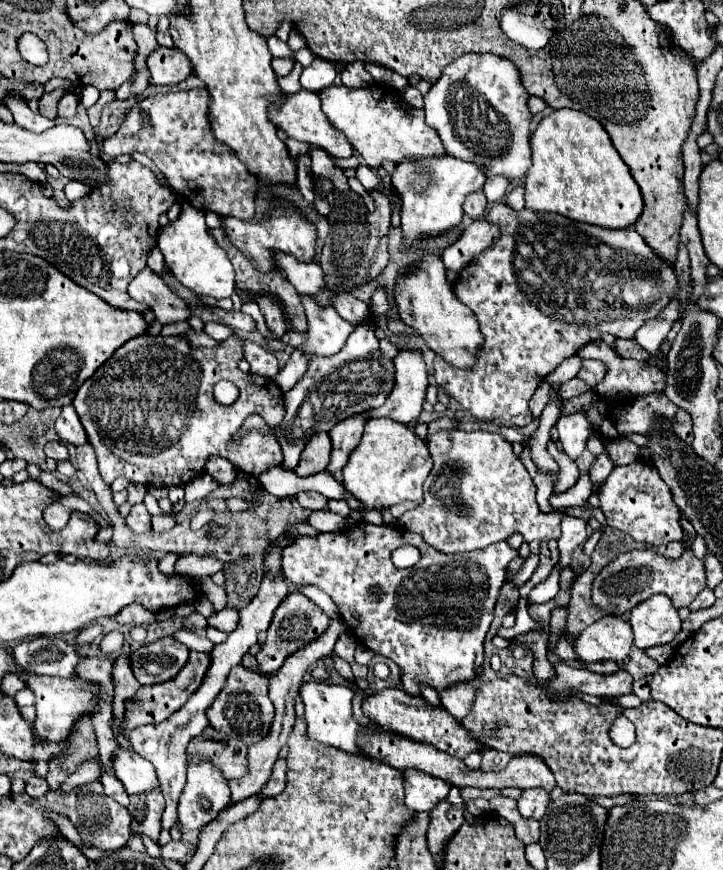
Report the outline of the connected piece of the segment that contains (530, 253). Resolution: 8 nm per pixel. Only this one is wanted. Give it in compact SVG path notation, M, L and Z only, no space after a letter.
M502 202L492 206L486 220L500 226L502 238L484 254L474 258L458 274L454 286L458 300L478 318L484 334L484 348L472 370L458 370L436 356L434 378L476 420L526 426L532 422L528 400L546 374L550 374L564 358L570 358L602 334L634 338L634 332L646 320L656 316L676 294L678 282L674 268L662 262L634 228L608 230L572 222L564 216L548 212L514 212Z

